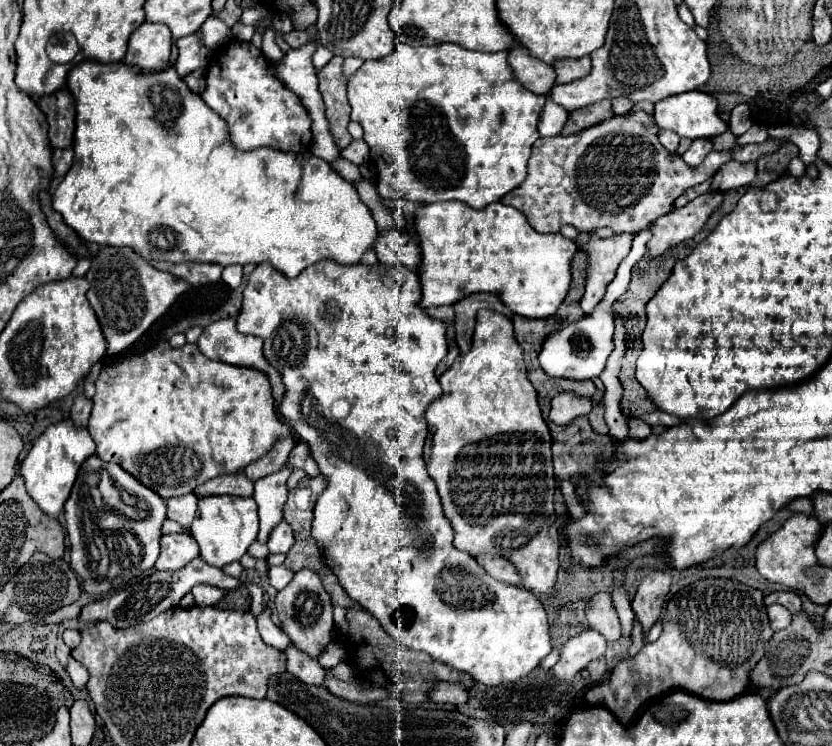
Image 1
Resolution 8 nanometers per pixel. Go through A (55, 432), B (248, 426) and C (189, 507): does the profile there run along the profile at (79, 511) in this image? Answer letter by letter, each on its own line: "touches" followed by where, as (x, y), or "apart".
A: touches (74, 483)
B: touches (131, 475)
C: touches (165, 508)

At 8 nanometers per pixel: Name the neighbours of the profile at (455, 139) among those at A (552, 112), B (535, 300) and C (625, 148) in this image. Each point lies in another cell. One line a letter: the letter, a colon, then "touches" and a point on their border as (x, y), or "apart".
A: touches (539, 118)
B: touches (462, 202)
C: touches (527, 172)

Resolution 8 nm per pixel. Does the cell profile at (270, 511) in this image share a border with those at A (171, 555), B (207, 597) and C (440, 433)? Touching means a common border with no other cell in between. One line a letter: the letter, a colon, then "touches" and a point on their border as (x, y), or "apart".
A: apart
B: apart
C: apart

